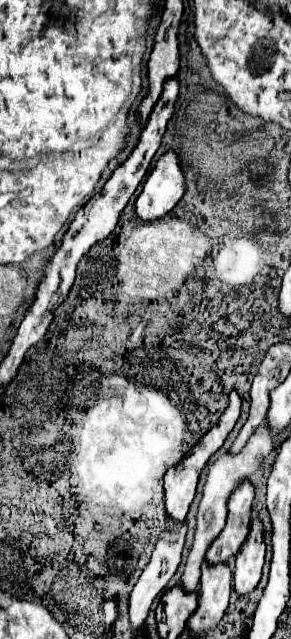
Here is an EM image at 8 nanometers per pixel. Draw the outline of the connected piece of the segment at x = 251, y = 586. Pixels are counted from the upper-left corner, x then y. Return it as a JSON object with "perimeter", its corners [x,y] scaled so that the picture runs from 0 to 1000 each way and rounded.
{"perimeter":[[[873,812],[859,825],[859,837],[832,853],[825,865],[811,869],[811,884],[804,884],[804,925],[825,934],[859,931],[887,919],[900,906],[907,869],[914,869],[907,825],[887,812]]]}

